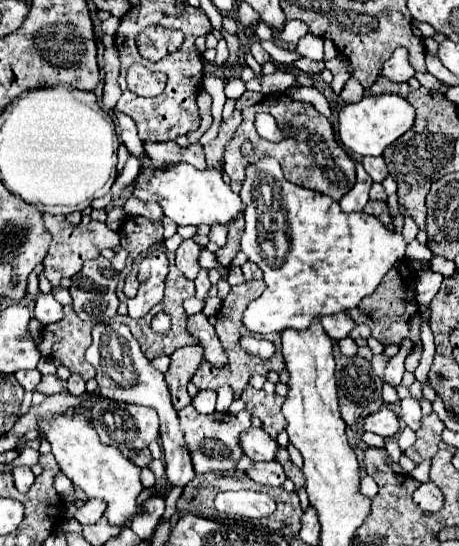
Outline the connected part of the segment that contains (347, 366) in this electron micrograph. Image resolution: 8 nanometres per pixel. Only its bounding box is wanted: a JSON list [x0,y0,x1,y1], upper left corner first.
[334,344,382,424]

